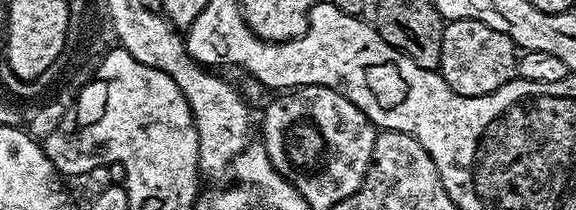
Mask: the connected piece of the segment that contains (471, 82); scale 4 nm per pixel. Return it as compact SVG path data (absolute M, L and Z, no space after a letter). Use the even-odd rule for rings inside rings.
M449 20L442 34L442 58L438 69L440 77L460 96L485 96L518 76L518 49L509 36L502 30L494 30L477 20Z

